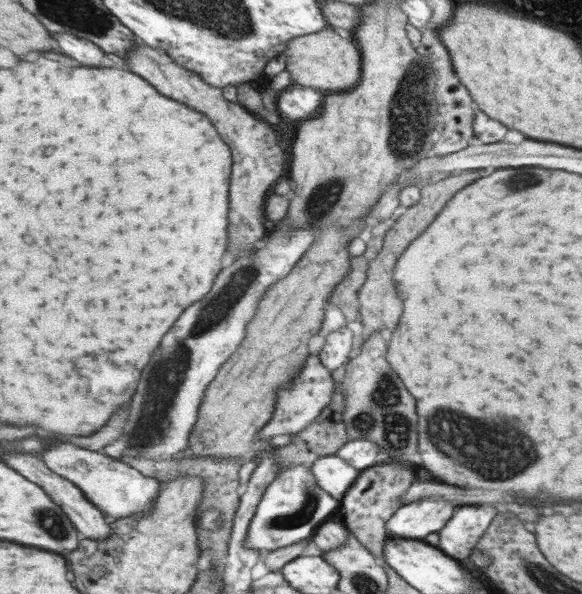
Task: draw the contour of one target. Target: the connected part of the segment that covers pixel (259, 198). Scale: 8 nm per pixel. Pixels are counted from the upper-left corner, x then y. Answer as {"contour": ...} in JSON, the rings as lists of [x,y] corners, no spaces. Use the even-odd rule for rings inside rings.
{"contour":[[[138,41],[137,47],[124,55],[124,59],[132,72],[146,78],[146,81],[154,85],[162,95],[176,99],[208,117],[222,133],[222,139],[230,145],[234,153],[234,173],[232,173],[232,191],[230,191],[230,249],[228,251],[232,253],[230,259],[232,262],[251,257],[254,253],[252,251],[254,241],[258,241],[264,235],[262,203],[266,191],[280,177],[284,169],[284,153],[276,145],[276,135],[272,127],[254,119],[238,102],[233,103],[224,99],[222,87],[214,87],[206,83],[198,73],[178,65],[163,50],[150,48]]]}

